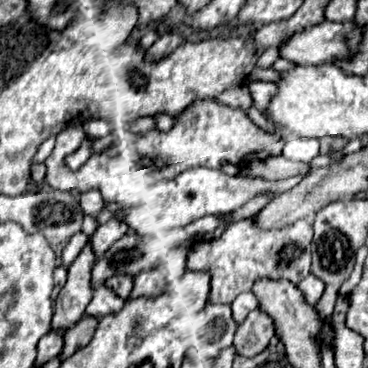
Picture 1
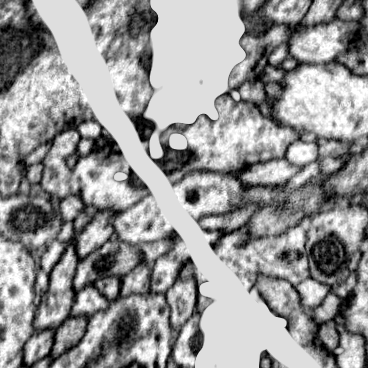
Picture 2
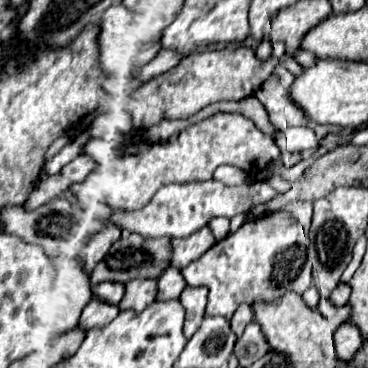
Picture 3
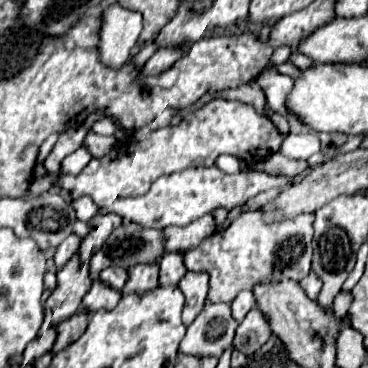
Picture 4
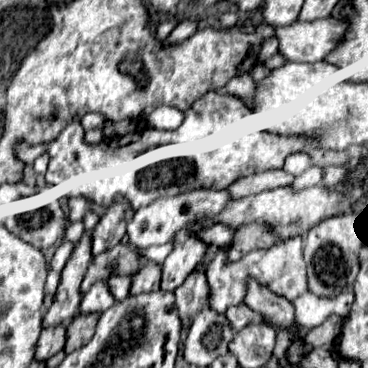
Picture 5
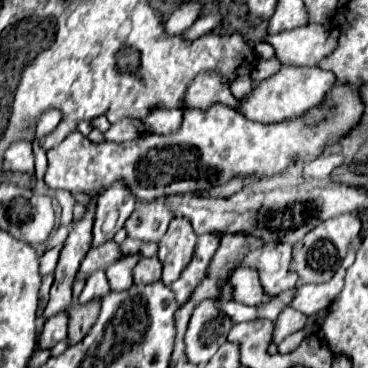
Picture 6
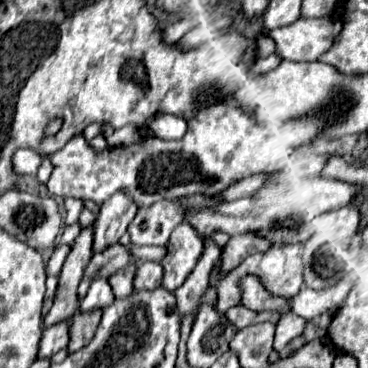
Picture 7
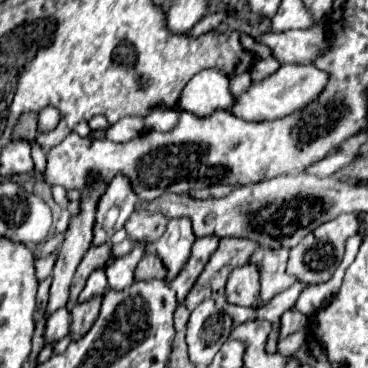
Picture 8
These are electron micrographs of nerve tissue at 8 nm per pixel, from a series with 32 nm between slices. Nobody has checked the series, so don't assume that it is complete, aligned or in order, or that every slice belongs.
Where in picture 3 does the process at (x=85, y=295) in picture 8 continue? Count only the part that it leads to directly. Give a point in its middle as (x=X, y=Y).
(x=98, y=314)

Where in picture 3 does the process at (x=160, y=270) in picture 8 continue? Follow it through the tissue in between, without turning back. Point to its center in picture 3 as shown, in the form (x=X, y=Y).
(x=139, y=295)

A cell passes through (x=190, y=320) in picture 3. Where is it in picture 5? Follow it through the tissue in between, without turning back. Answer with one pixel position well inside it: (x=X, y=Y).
(x=191, y=296)

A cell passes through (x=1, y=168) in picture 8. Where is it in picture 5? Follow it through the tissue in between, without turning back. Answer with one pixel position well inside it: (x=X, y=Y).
(x=28, y=154)

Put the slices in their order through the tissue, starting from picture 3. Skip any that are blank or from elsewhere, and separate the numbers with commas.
3, 4, 1, 2, 5, 7, 6, 8

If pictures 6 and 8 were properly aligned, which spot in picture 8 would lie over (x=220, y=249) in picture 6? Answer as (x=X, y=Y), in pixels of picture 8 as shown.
(x=220, y=249)

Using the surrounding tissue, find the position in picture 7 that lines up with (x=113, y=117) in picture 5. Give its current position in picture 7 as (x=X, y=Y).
(x=117, y=125)

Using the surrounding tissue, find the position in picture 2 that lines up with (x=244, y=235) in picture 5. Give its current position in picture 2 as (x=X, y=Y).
(x=248, y=227)

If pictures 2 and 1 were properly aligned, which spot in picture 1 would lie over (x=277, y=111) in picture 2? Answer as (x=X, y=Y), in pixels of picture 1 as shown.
(x=262, y=114)

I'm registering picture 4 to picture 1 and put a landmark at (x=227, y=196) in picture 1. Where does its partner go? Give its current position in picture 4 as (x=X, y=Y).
(x=227, y=195)

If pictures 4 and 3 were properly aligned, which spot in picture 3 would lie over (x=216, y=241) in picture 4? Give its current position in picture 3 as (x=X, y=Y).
(x=215, y=254)

